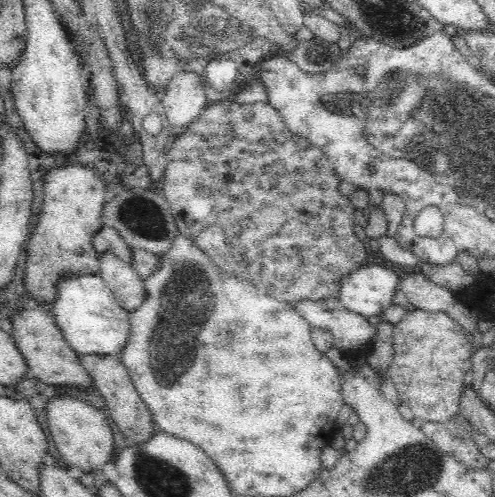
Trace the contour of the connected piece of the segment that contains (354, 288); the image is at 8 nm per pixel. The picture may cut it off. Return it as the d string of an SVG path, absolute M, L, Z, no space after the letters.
M383 265L362 266L340 284L338 306L366 318L378 316L393 303L401 276Z

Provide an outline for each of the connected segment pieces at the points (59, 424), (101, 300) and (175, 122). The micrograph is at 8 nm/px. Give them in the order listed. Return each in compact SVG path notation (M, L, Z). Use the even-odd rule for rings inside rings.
M56 396L56 398L48 400L45 409L46 424L48 424L47 432L49 432L49 436L54 440L63 464L79 466L86 473L102 469L104 464L110 462L110 460L114 460L112 459L113 456L115 458L112 429L110 428L110 424L108 424L108 415L100 404L93 403L90 405L88 401L84 402L84 400L78 398Z
M68 274L62 276L57 285L56 302L52 305L55 323L61 330L64 340L78 354L97 354L106 356L119 356L130 334L130 314L122 306L118 305L114 293L106 285L99 274Z
M181 71L164 88L161 103L172 128L187 127L202 114L208 103L203 81L204 78L195 72Z

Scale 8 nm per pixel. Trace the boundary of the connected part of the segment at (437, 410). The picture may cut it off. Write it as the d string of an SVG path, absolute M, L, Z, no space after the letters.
M411 308L394 325L394 354L388 376L415 418L445 423L458 414L464 377L473 367L470 348L472 343L466 339L463 326L444 312Z

